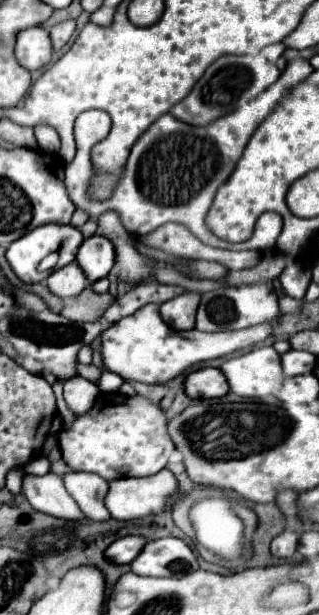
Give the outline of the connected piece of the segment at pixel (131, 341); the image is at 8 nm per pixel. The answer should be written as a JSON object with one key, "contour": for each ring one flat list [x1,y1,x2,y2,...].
{"contour":[[149,303,101,333,103,363,109,371,121,375,123,379,157,385,157,383,165,383,165,381,177,377,179,373,183,373,185,369,189,369,191,365,199,363,199,361,225,357,233,351,239,351,239,349,265,341,273,333,273,327,277,323,279,323,279,319,267,321,261,325,253,325,249,329,225,331,225,333,223,331,221,333,201,333,197,329,173,331,159,317,159,305]]}

